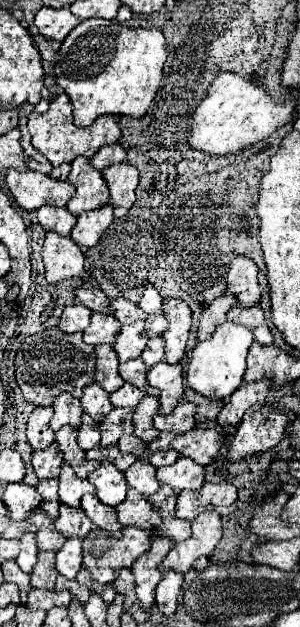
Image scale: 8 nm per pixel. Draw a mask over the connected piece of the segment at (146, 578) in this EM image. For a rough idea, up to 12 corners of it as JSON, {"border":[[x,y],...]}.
{"border":[[168,537],[154,539],[130,567],[142,611],[154,605],[162,579],[158,565],[172,549]]}

